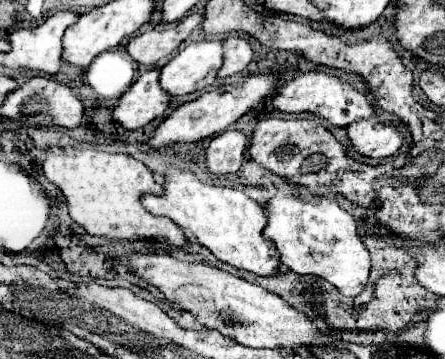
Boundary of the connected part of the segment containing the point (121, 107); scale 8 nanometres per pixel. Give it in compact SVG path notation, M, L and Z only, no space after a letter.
M159 70L143 72L137 82L121 96L113 108L113 120L129 130L141 128L165 114L171 104L171 94L159 86Z

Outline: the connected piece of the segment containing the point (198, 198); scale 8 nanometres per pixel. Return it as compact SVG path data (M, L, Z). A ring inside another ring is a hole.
M169 164L165 172L163 196L143 194L141 204L151 214L171 218L177 226L193 234L199 244L209 248L221 262L227 262L241 270L249 270L259 276L269 276L279 270L281 262L275 246L261 236L267 220L265 210L237 188L201 182L189 168Z

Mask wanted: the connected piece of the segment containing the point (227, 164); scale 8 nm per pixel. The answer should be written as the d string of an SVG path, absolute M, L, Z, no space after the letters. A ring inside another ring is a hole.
M227 130L223 134L217 134L205 152L207 168L217 176L237 172L241 168L249 140L251 138L239 130Z

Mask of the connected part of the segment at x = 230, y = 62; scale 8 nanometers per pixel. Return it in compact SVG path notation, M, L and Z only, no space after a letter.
M229 36L223 40L223 66L219 70L219 78L241 72L253 60L251 44L241 36Z

